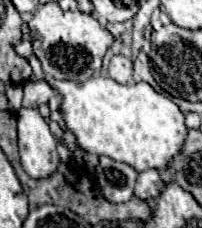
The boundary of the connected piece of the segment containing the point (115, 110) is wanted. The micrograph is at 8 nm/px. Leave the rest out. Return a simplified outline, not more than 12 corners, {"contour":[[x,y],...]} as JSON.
{"contour":[[46,81],[76,147],[164,171],[182,111],[148,83]]}

